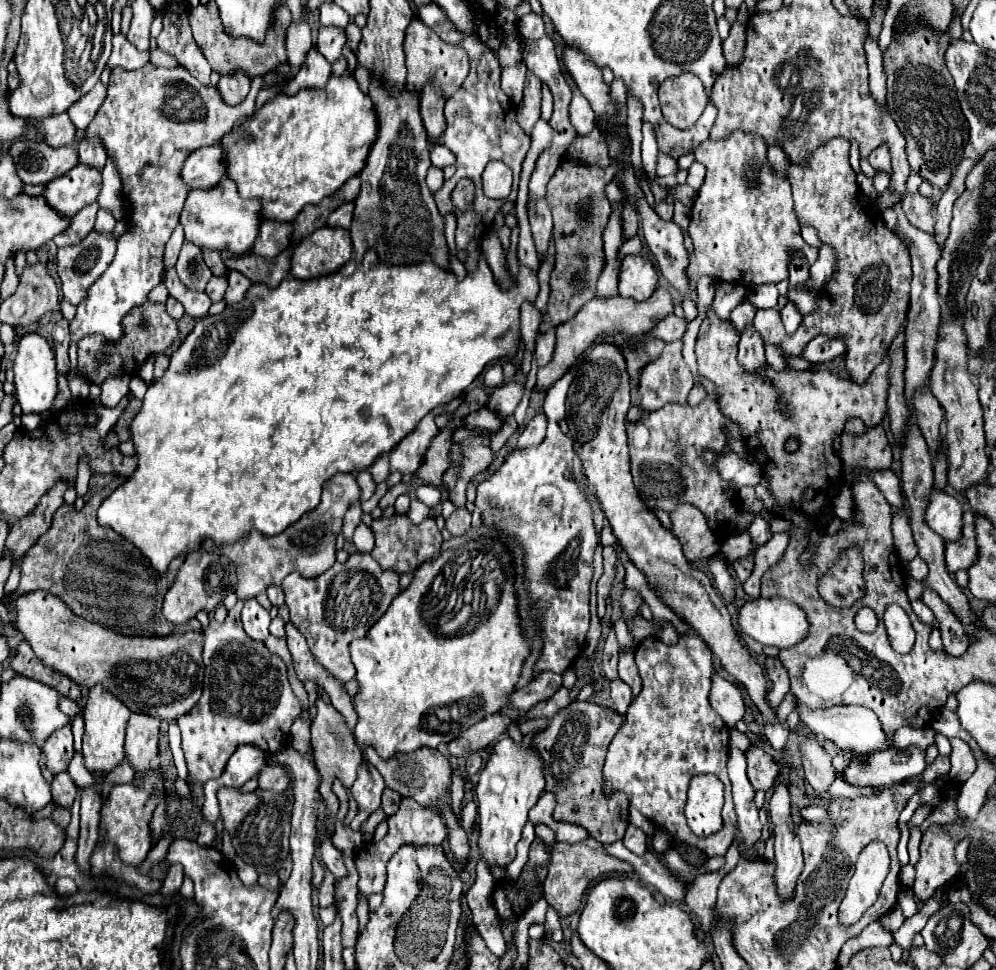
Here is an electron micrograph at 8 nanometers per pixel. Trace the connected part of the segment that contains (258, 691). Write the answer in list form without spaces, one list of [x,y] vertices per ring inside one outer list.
[[[238,600],[234,608],[228,610],[224,622],[210,620],[208,628],[204,628],[204,664],[206,664],[206,678],[204,678],[204,692],[198,704],[178,718],[178,726],[182,730],[182,750],[186,754],[186,764],[190,772],[190,782],[208,782],[218,778],[224,770],[224,764],[234,754],[240,744],[254,744],[262,752],[272,754],[284,748],[288,742],[290,726],[296,716],[302,712],[300,700],[294,696],[290,682],[286,678],[286,666],[280,656],[272,654],[262,642],[256,642],[246,636],[240,622],[240,610],[244,602]]]

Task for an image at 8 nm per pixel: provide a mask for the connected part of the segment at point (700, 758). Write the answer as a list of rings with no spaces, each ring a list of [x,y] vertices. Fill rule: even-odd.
[[[689,631],[680,637],[676,646],[666,646],[660,640],[642,640],[636,648],[636,666],[642,678],[642,692],[632,700],[624,726],[618,730],[614,740],[610,742],[608,756],[604,762],[604,786],[602,792],[604,796],[612,796],[614,792],[624,792],[630,800],[630,806],[642,812],[656,828],[662,828],[668,832],[670,840],[674,846],[692,846],[704,852],[706,856],[724,856],[730,842],[732,842],[732,832],[734,832],[734,802],[732,802],[732,792],[730,792],[730,780],[726,774],[726,760],[728,760],[728,730],[724,722],[716,716],[708,702],[708,692],[712,686],[712,674],[714,674],[714,664],[712,664],[712,652],[704,644],[700,636],[696,636]],[[696,774],[714,774],[722,780],[724,784],[724,836],[728,838],[696,838],[692,830],[686,824],[684,818],[684,804],[686,804],[686,790],[690,784],[690,778]]]

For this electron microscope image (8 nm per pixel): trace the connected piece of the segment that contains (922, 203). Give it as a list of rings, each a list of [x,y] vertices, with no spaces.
[[[904,194],[902,198],[904,214],[908,214],[908,222],[916,226],[918,230],[924,230],[926,234],[934,234],[934,218],[930,216],[932,202],[920,194]]]

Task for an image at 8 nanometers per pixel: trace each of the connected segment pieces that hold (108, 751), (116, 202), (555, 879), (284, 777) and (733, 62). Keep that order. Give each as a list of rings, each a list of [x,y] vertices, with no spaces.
[[[94,686],[88,690],[88,698],[82,706],[84,716],[84,740],[82,752],[86,758],[86,768],[90,772],[112,772],[124,760],[124,730],[130,718],[130,710],[116,700],[116,696],[108,694],[102,686]]]
[[[108,158],[104,170],[102,170],[102,192],[98,196],[98,204],[100,208],[114,212],[116,220],[122,220],[122,182],[120,182],[120,174],[116,170],[116,162],[112,162],[112,158]]]
[[[586,838],[584,842],[574,842],[574,844],[558,842],[552,852],[548,876],[544,880],[544,898],[548,900],[550,906],[556,908],[558,914],[568,916],[578,910],[586,888],[596,878],[600,878],[602,874],[608,874],[608,872],[634,872],[634,868],[628,862],[622,862],[622,860],[610,856],[604,850],[604,846],[600,842],[596,842],[594,838]]]
[[[266,764],[264,770],[260,770],[260,788],[280,794],[288,786],[290,786],[290,776],[280,764]]]
[[[736,21],[730,28],[728,38],[722,42],[724,48],[724,58],[728,66],[738,66],[738,62],[742,60],[742,52],[744,52],[744,42],[746,42],[746,26]]]

